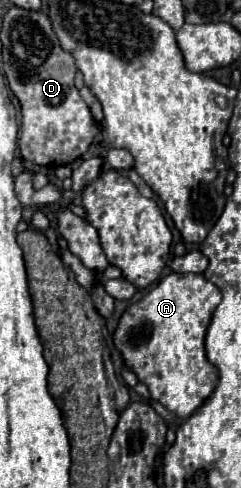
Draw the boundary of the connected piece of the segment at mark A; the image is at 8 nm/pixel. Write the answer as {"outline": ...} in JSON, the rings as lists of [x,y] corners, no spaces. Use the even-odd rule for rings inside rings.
{"outline":[[[171,272],[145,298],[141,298],[125,310],[115,330],[115,346],[121,352],[125,364],[137,374],[139,382],[143,382],[149,388],[153,400],[161,402],[169,412],[177,414],[183,420],[191,416],[199,408],[199,404],[203,404],[203,400],[213,392],[219,380],[217,368],[205,358],[205,332],[219,302],[219,288],[213,282],[209,282],[203,274]]]}

